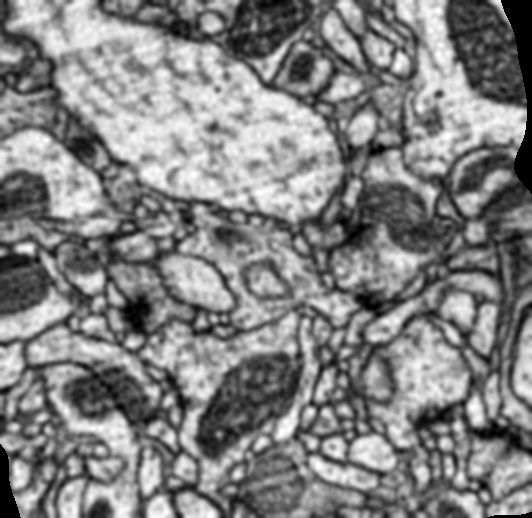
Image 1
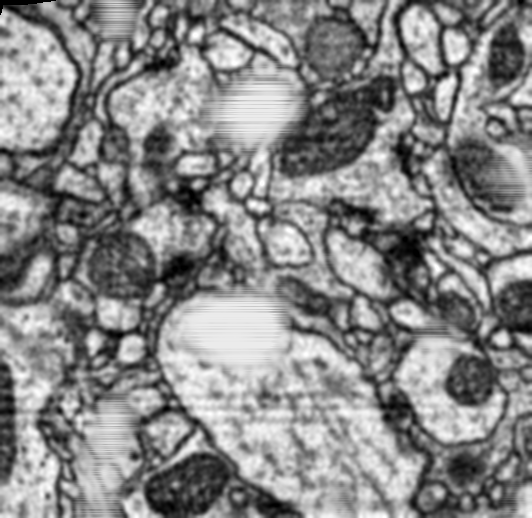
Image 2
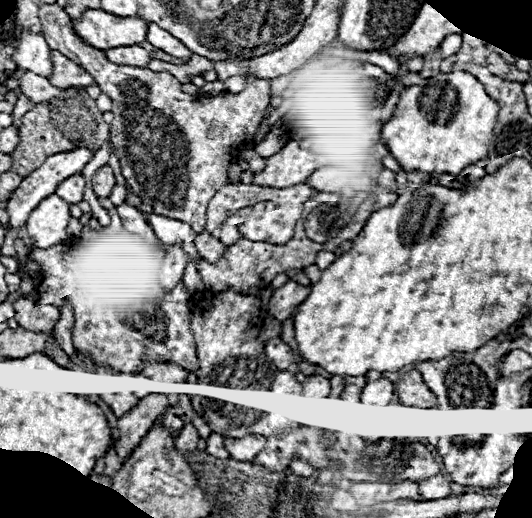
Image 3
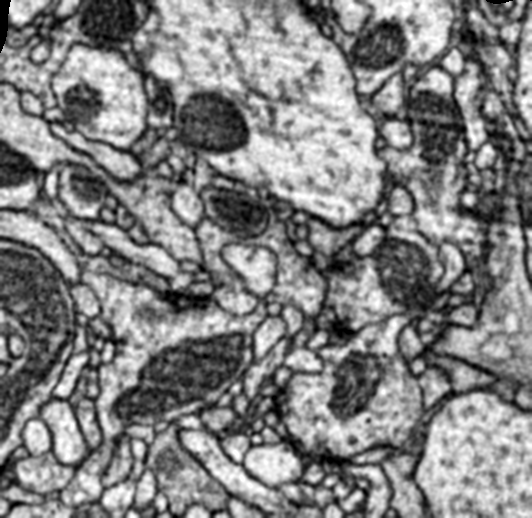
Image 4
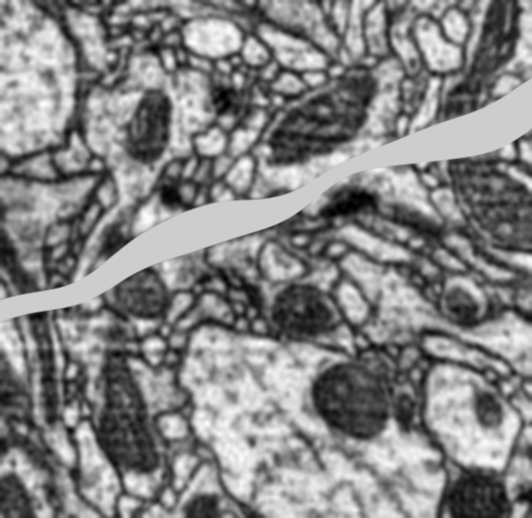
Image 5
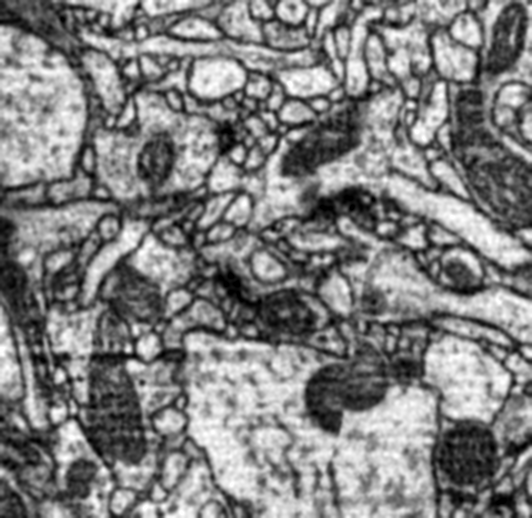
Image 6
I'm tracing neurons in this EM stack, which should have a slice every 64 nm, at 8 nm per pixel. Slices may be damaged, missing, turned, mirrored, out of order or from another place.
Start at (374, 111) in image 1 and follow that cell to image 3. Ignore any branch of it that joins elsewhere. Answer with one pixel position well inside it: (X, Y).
(316, 388)

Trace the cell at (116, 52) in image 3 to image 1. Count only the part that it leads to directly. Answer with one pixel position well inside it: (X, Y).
(184, 467)

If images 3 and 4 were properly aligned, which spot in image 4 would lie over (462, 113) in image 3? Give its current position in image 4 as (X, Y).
(90, 78)

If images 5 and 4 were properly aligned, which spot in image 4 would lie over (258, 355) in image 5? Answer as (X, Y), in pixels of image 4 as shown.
(293, 180)

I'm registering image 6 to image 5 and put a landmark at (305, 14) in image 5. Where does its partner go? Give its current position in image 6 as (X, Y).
(305, 39)

